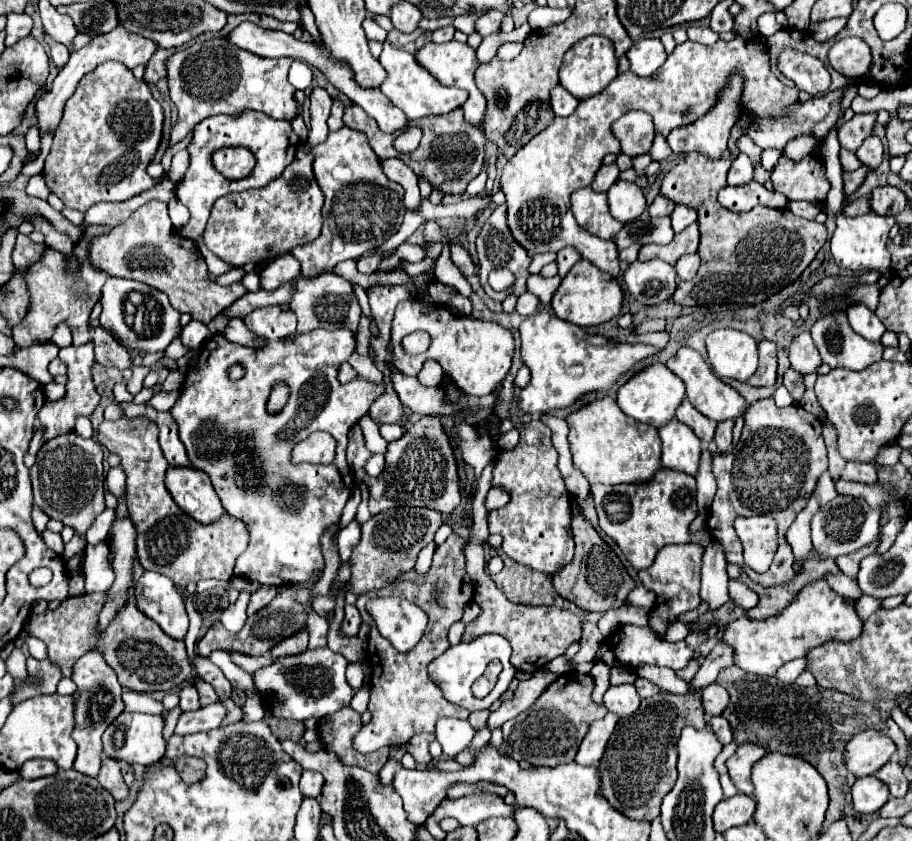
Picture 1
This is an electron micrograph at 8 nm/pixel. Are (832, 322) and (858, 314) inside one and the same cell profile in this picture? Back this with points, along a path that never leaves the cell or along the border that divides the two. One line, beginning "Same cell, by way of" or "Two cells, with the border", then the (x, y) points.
Two cells, with the border (846, 312), (848, 322), (856, 334), (861, 335), (867, 341), (872, 341), (882, 346)

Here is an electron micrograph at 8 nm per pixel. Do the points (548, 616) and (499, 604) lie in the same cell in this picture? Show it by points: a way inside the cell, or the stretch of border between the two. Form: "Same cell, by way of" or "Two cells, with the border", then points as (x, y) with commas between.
Same cell, by way of (524, 609)

